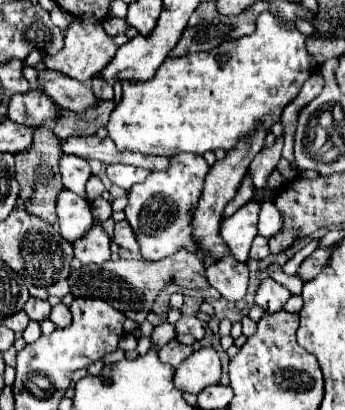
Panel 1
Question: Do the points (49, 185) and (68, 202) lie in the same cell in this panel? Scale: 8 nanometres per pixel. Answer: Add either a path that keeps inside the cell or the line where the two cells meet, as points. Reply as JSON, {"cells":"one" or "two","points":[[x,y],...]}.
{"cells":"two","points":[[56,225],[56,221],[58,220],[58,216],[56,213],[58,197],[64,189]]}

